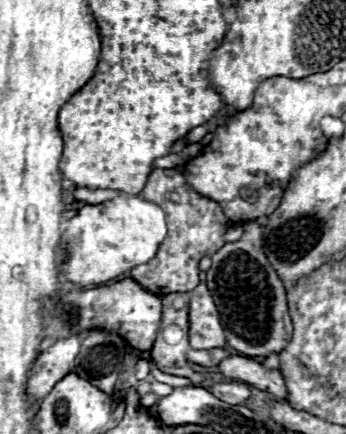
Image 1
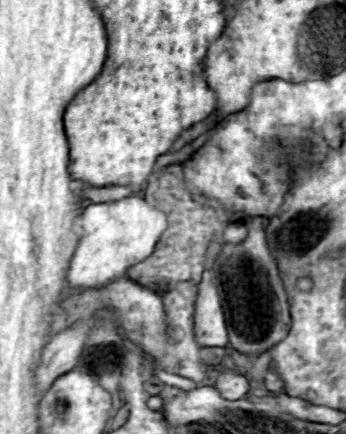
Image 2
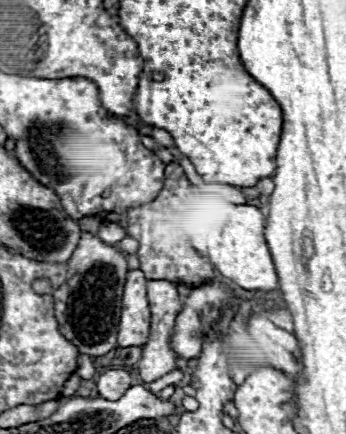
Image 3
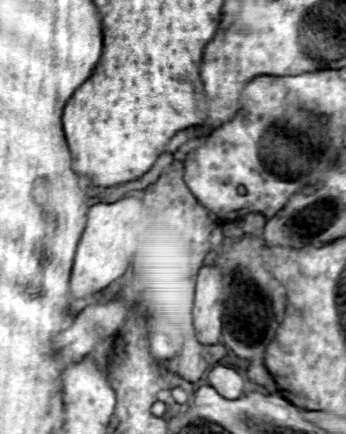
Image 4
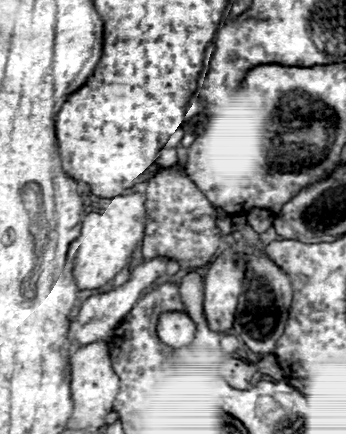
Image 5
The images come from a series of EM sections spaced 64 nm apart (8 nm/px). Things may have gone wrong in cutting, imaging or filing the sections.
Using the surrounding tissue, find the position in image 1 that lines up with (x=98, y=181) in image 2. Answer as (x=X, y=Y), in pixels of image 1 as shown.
(x=92, y=182)

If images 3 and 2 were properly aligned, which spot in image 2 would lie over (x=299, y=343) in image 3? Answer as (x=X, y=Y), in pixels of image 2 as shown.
(x=46, y=343)

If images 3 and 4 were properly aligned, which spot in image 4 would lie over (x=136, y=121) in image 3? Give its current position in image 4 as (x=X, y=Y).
(x=211, y=122)

